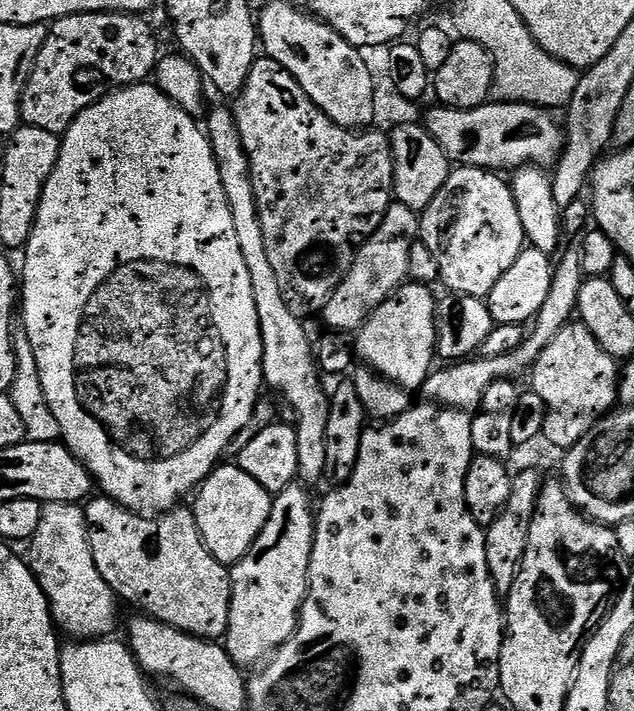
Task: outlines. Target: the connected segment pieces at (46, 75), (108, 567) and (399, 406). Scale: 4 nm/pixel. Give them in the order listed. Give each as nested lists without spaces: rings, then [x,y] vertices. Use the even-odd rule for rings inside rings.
[[[79,12],[51,21],[48,37],[38,50],[24,96],[20,100],[20,114],[24,124],[62,134],[82,110],[98,102],[109,92],[127,88],[129,84],[145,83],[155,73],[156,62],[162,49],[156,45],[156,36],[145,17],[131,12]]]
[[[103,494],[97,495],[89,499],[84,508],[90,550],[98,573],[124,604],[133,604],[137,613],[151,616],[153,620],[174,626],[191,636],[219,641],[228,628],[232,577],[225,564],[218,562],[218,558],[214,558],[204,545],[195,511],[184,507],[177,506],[171,512],[162,512],[153,518],[132,512]]]
[[[406,282],[396,293],[361,326],[354,336],[354,383],[358,390],[358,398],[362,402],[365,413],[372,416],[373,421],[387,422],[400,416],[411,408],[418,393],[433,371],[438,353],[436,351],[436,313],[438,311],[438,296],[426,284]]]

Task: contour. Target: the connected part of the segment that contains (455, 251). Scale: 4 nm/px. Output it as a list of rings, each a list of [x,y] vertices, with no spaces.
[[[453,167],[448,173],[444,189],[420,216],[422,241],[436,257],[440,267],[440,280],[448,287],[449,293],[486,298],[490,290],[494,290],[498,278],[502,278],[502,274],[514,266],[518,254],[526,247],[522,218],[518,218],[518,206],[514,202],[511,183],[500,176],[503,175],[487,168]]]

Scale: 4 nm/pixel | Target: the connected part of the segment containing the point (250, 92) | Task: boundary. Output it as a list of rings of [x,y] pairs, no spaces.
[[[258,58],[252,63],[250,74],[246,78],[240,95],[235,97],[234,111],[238,134],[242,138],[242,146],[250,162],[250,174],[254,182],[254,198],[258,206],[258,218],[262,222],[262,238],[266,238],[266,254],[270,254],[270,266],[274,266],[274,274],[278,274],[278,287],[282,289],[282,298],[286,298],[286,306],[296,316],[312,318],[323,313],[326,302],[338,290],[338,286],[346,278],[352,263],[356,261],[358,245],[366,241],[382,226],[388,208],[394,202],[392,183],[394,182],[394,162],[392,161],[392,141],[383,131],[353,130],[336,125],[318,106],[310,100],[306,90],[299,85],[282,65],[269,58]]]

